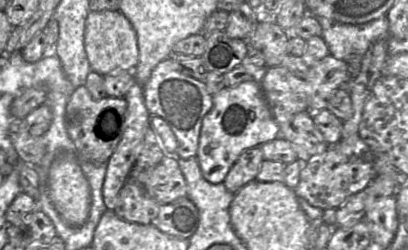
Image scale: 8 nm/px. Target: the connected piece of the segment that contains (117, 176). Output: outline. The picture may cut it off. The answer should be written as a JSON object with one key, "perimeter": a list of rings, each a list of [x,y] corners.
{"perimeter":[[[135,83],[127,92],[124,99],[127,102],[125,130],[120,142],[107,162],[107,171],[102,188],[105,206],[108,210],[113,211],[117,204],[119,193],[140,154],[145,133],[151,127],[151,114],[144,102],[143,87]]]}

